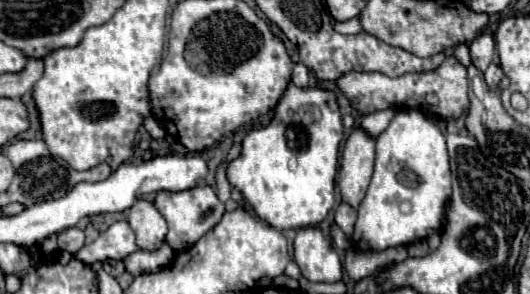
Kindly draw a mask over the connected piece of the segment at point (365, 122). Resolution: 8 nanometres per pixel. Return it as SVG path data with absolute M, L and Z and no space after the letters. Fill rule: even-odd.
M390 108L390 110L384 110L384 112L368 114L368 116L362 118L360 126L362 126L362 130L364 130L370 138L376 138L380 132L386 130L388 122L392 120L392 116L394 116L394 110L392 110L392 108Z

